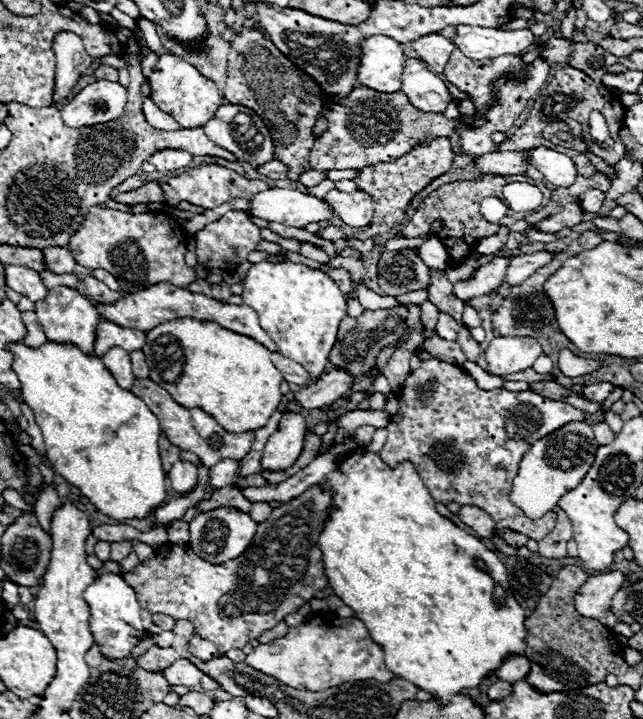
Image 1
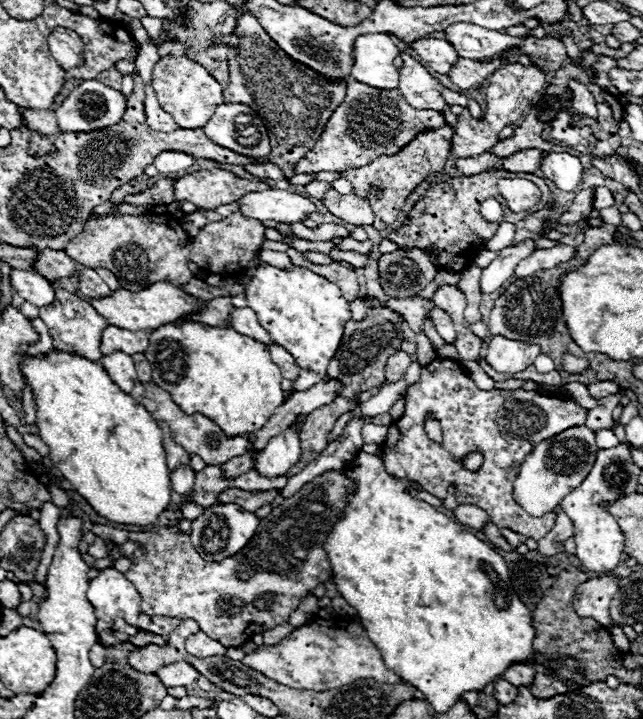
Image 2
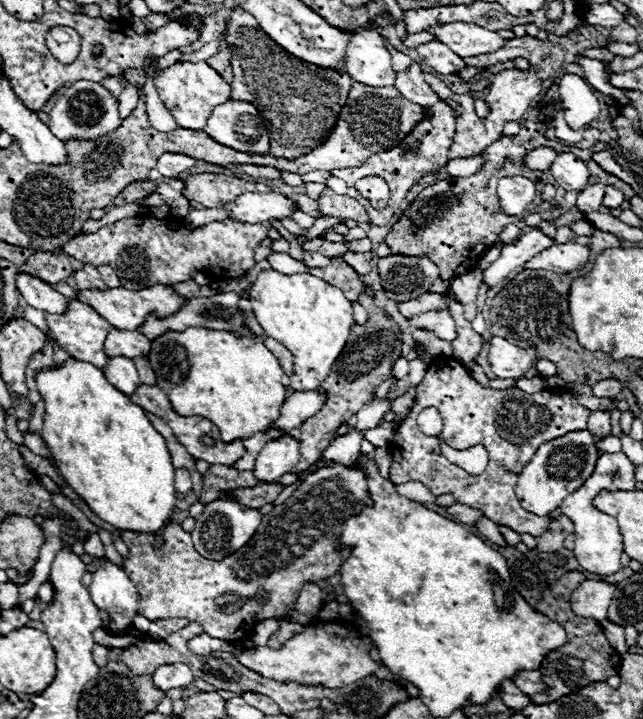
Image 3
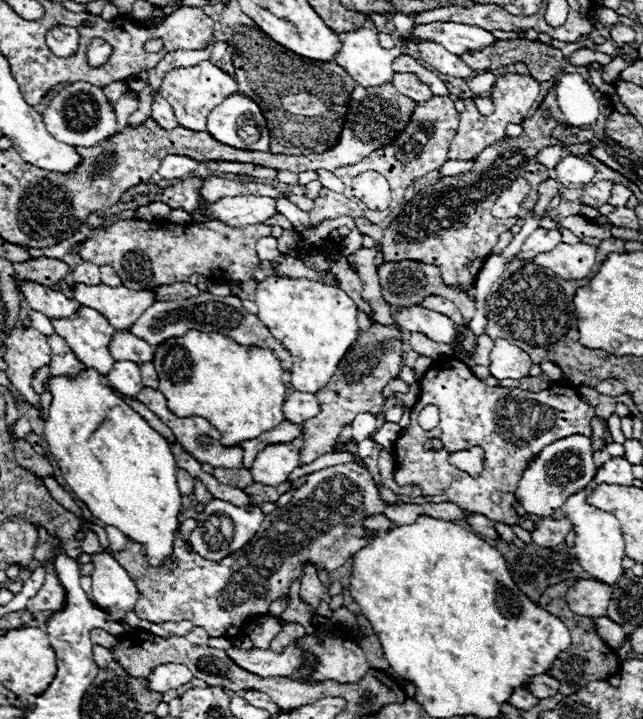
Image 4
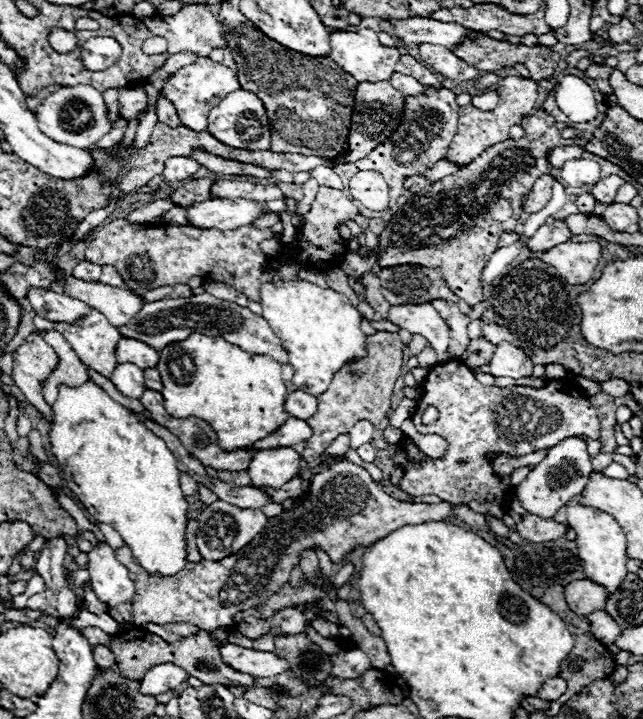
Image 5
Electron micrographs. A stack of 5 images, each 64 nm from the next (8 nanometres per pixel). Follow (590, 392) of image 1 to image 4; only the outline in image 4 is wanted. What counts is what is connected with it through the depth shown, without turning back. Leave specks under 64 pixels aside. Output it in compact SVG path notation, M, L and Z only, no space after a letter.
M604 380L604 382L600 382L600 384L596 386L596 392L598 392L598 394L604 394L604 396L620 396L620 394L626 392L626 388L624 388L624 384L618 382L618 380Z

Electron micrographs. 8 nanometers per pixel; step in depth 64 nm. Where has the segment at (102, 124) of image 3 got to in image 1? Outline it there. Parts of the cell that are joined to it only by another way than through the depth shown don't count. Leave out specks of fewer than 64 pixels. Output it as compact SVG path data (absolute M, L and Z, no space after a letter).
M92 82L60 110L62 120L72 128L116 120L124 112L126 94L128 90L118 82Z

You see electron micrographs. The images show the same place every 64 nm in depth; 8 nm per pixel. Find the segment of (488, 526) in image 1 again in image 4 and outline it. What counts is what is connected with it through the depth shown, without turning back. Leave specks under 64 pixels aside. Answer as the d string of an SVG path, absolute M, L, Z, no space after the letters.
M338 464L308 474L306 484L294 492L292 500L270 512L260 532L240 552L220 562L198 556L180 532L174 534L172 562L178 564L174 570L150 566L144 546L130 538L126 538L126 548L116 552L116 560L126 568L138 588L140 598L134 608L138 618L156 624L190 620L194 626L202 626L212 638L234 638L244 634L248 618L268 614L268 606L274 600L290 594L290 584L304 574L304 562L312 562L318 572L332 572L364 548L362 520L374 512L384 512L394 526L412 524L418 514L466 522L466 510L460 510L452 502L386 506L378 496L372 476L362 466Z

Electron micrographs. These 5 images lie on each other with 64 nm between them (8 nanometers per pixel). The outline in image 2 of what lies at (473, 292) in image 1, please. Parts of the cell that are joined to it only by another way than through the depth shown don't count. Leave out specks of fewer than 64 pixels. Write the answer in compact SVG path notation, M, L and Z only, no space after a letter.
M526 240L526 242L520 242L518 246L508 246L508 248L500 250L498 258L482 270L480 292L490 294L490 292L498 290L506 280L512 278L512 270L516 268L516 264L522 258L530 256L532 252L534 252L534 242L532 240Z

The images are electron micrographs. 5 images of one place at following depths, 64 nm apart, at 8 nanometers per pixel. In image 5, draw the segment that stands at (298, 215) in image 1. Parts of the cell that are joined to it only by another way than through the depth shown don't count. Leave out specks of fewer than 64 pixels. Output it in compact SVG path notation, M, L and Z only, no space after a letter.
M216 198L194 204L188 210L188 226L196 228L218 228L218 230L234 230L240 226L252 224L256 218L266 214L266 202L246 200L246 198Z

